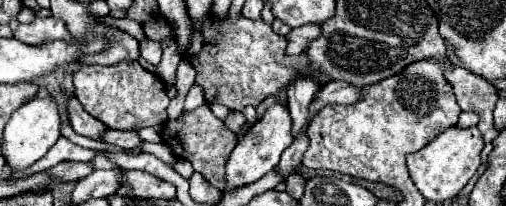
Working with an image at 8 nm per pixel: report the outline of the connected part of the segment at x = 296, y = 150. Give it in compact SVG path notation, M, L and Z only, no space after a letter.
M302 134L298 140L294 140L294 142L282 152L282 158L280 158L280 164L278 164L276 172L278 172L282 178L290 176L290 174L296 170L296 166L302 162L302 154L306 152L306 148L308 148L308 138Z

